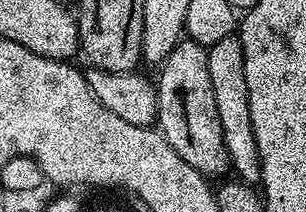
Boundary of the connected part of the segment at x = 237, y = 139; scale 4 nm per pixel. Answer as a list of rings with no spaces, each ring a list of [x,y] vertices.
[[[236,34],[223,37],[208,48],[207,70],[211,72],[211,89],[215,89],[215,109],[219,109],[219,125],[223,125],[223,141],[227,145],[232,174],[242,183],[261,182],[259,145],[255,145],[255,125],[251,125],[251,101],[247,97],[247,73],[243,73],[243,45]]]

